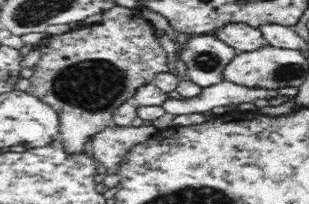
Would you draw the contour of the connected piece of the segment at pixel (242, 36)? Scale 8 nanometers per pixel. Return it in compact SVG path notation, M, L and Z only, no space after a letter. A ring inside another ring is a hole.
M247 23L225 25L221 31L217 31L213 35L217 39L221 39L223 43L227 43L229 47L237 49L239 53L251 53L251 51L257 51L259 47L267 45L263 31L259 31L257 27L251 27Z

